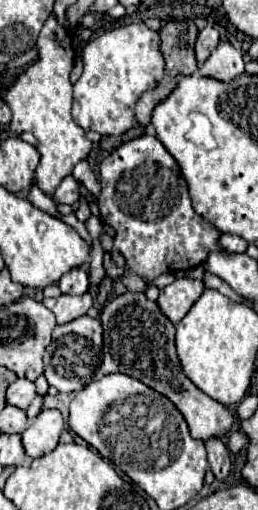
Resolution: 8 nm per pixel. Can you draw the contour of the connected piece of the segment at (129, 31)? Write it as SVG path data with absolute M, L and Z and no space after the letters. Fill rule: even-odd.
M142 22L114 28L110 32L104 32L102 38L94 38L84 48L84 72L74 84L74 104L72 104L72 116L78 126L82 126L86 132L94 130L102 136L120 136L128 132L136 124L134 116L134 104L140 98L140 94L156 82L160 82L164 74L164 60L160 54L160 34L148 30Z

